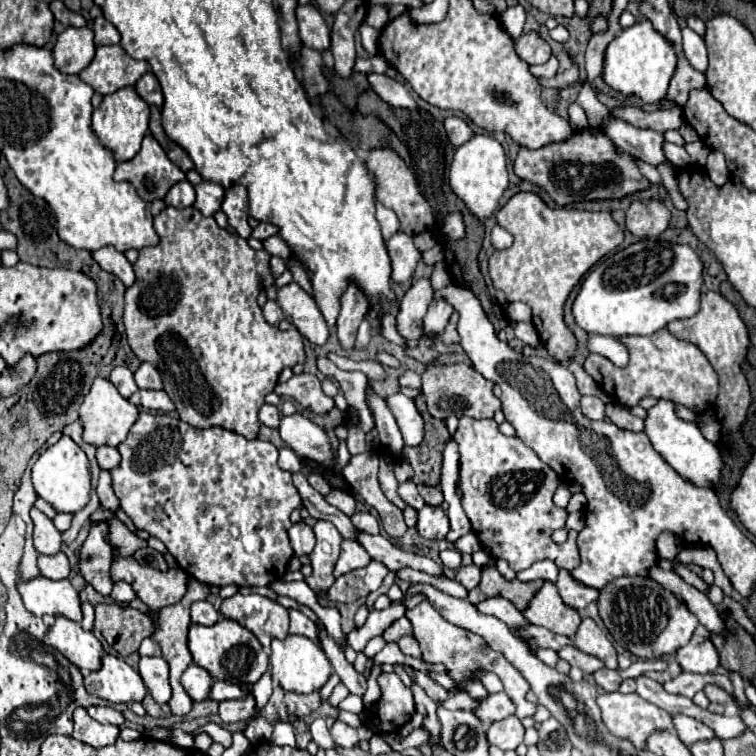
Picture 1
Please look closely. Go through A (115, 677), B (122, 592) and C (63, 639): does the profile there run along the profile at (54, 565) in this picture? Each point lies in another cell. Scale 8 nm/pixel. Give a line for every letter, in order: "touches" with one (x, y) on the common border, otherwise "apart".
A: apart
B: apart
C: apart

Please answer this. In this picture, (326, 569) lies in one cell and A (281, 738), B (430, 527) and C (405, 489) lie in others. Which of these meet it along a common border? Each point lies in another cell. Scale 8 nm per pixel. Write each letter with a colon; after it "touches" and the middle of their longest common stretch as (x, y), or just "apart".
A: apart
B: apart
C: apart

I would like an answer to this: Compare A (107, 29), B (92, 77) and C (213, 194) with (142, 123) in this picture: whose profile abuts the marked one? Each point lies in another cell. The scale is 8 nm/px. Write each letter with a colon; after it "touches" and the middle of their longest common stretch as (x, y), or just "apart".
A: apart
B: touches (119, 89)
C: apart

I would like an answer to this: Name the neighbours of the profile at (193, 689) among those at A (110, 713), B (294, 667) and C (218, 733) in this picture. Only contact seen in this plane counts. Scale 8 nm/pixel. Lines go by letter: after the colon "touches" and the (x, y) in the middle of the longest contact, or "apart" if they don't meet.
A: apart
B: apart
C: apart

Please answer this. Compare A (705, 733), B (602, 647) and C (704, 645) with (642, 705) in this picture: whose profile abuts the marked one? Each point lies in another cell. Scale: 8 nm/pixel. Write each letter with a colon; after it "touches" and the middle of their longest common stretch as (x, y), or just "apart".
A: touches (673, 723)
B: apart
C: apart

